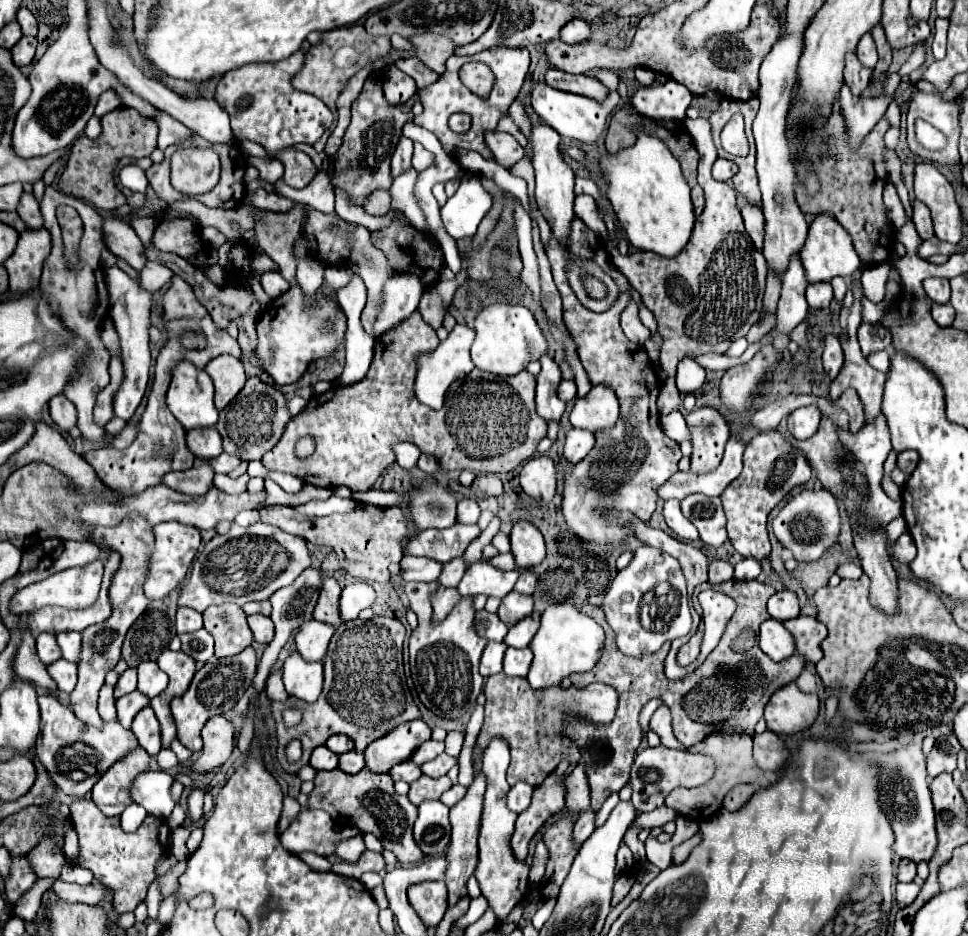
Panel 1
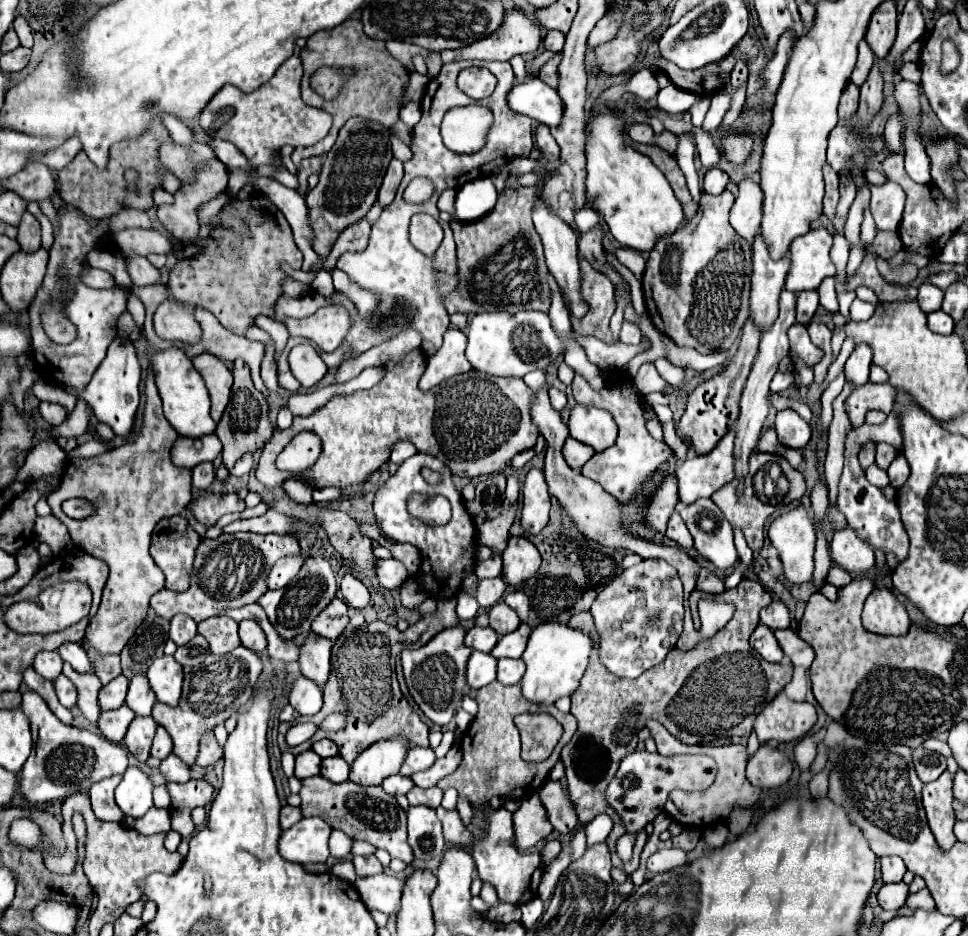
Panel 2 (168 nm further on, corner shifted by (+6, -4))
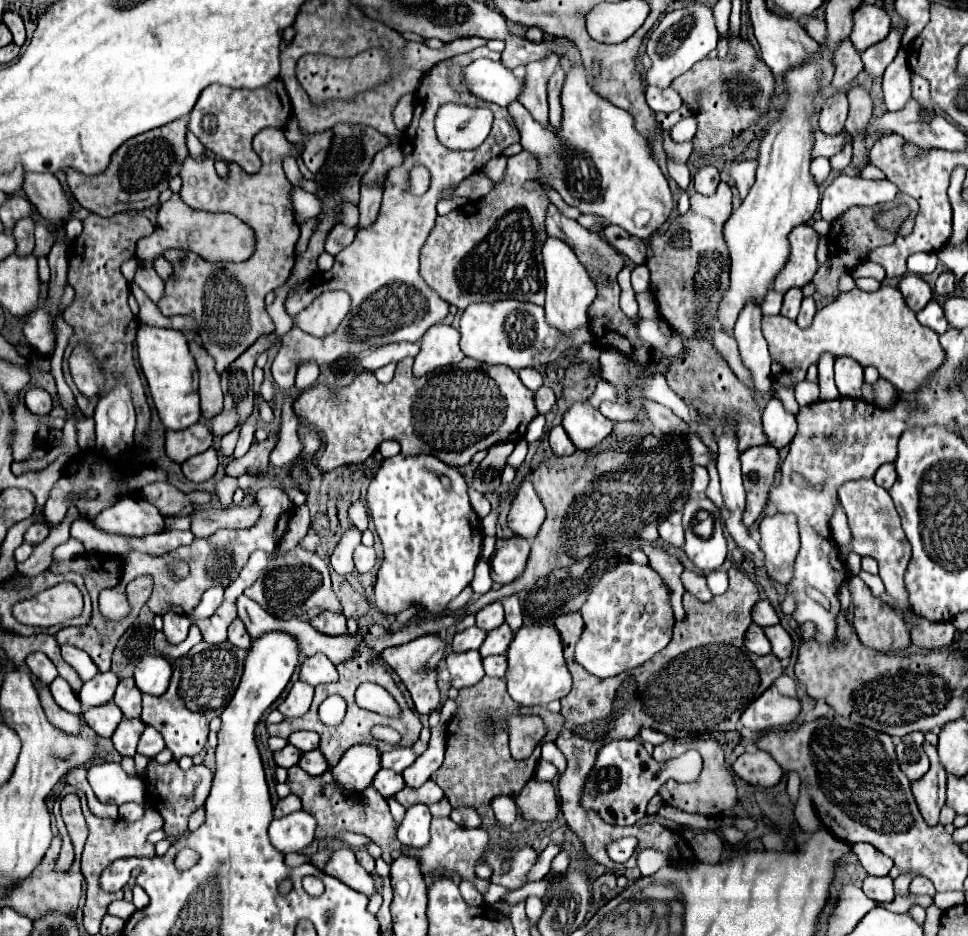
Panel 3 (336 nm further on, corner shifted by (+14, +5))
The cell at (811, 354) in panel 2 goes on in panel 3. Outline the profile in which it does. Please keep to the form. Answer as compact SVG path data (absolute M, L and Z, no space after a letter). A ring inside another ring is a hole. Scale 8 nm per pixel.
M880 286L876 292L854 288L848 294L842 294L818 310L812 326L806 330L784 316L764 316L762 332L770 346L774 380L786 386L804 380L808 366L816 364L822 352L850 356L862 366L874 366L884 380L906 394L918 392L944 362L938 334L916 320L916 314L908 308L900 290L892 286Z

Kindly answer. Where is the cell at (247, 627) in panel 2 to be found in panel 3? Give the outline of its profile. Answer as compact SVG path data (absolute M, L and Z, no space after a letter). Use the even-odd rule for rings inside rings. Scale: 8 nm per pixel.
M236 618L230 624L230 628L228 628L228 640L232 644L236 644L238 648L244 648L244 650L248 650L252 646L252 638L250 638L250 634L248 634L248 630L246 630L246 626L244 626L244 622L240 618Z

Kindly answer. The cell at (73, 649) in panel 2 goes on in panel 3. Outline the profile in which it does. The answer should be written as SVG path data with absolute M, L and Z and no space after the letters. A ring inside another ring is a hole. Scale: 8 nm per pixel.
M64 644L60 648L62 648L62 658L80 674L80 678L84 682L90 680L90 678L94 678L94 674L98 672L98 668L96 668L96 664L90 660L90 656L84 650L80 650L76 646L70 646L70 644Z

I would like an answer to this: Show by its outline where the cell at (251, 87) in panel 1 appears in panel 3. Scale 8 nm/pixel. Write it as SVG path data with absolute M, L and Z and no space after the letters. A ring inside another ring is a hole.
M280 78L268 82L260 90L232 90L226 86L208 86L192 108L188 128L200 142L224 162L236 162L248 174L258 172L260 158L252 150L252 138L264 128L286 128L292 116L292 104Z

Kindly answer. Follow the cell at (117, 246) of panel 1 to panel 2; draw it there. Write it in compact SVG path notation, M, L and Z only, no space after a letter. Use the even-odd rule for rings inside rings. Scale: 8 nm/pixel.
M126 257L128 273L136 287L156 285L160 279L160 271L146 257Z

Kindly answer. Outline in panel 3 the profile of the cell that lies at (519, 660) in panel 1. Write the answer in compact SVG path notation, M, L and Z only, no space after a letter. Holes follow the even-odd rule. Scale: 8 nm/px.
M488 656L484 658L484 670L488 676L504 678L506 674L506 656Z

